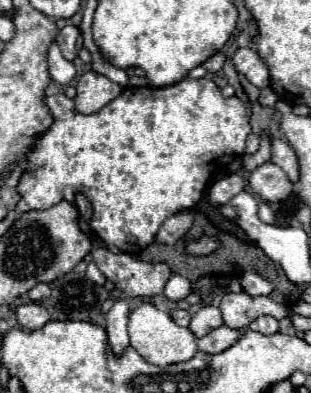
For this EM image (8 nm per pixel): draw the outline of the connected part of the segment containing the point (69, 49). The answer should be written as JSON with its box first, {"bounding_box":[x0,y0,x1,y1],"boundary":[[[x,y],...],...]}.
{"bounding_box":[55,24,79,60],"boundary":[[[65,24],[55,38],[55,42],[59,44],[59,48],[67,60],[73,60],[77,56],[77,52],[75,52],[77,38],[79,38],[79,28],[73,24]]]}

